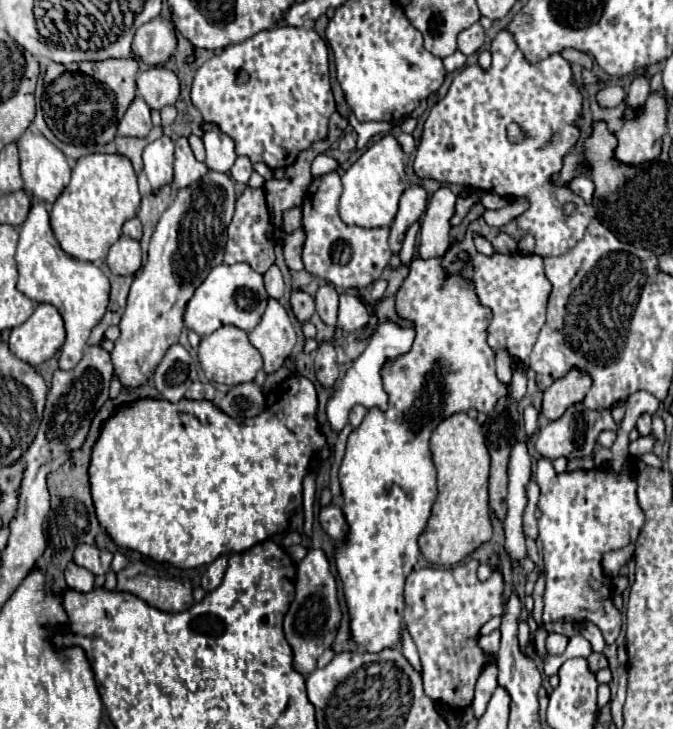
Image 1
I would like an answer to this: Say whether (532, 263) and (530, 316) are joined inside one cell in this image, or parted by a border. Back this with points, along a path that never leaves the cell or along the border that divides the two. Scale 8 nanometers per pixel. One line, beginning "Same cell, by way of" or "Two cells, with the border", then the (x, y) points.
Same cell, by way of (532, 285)

